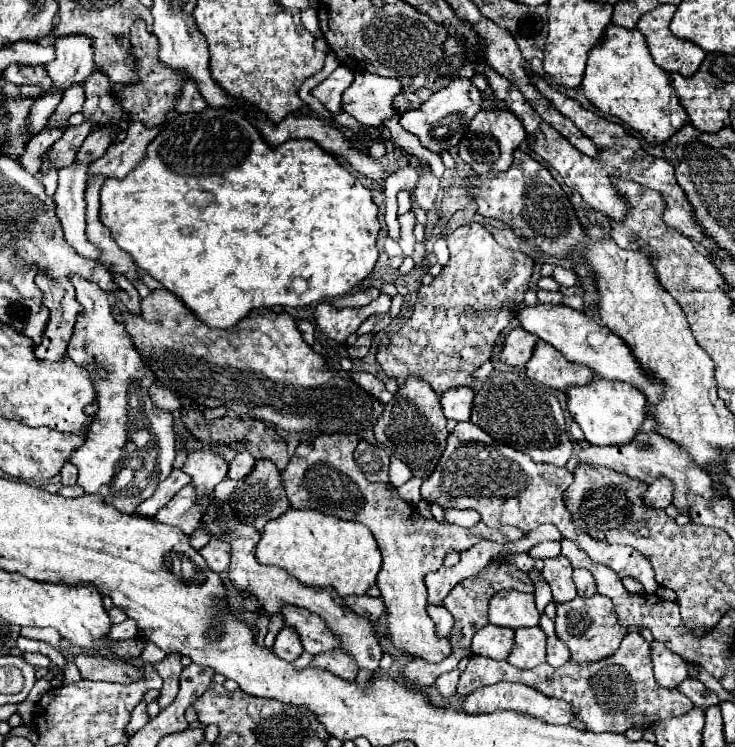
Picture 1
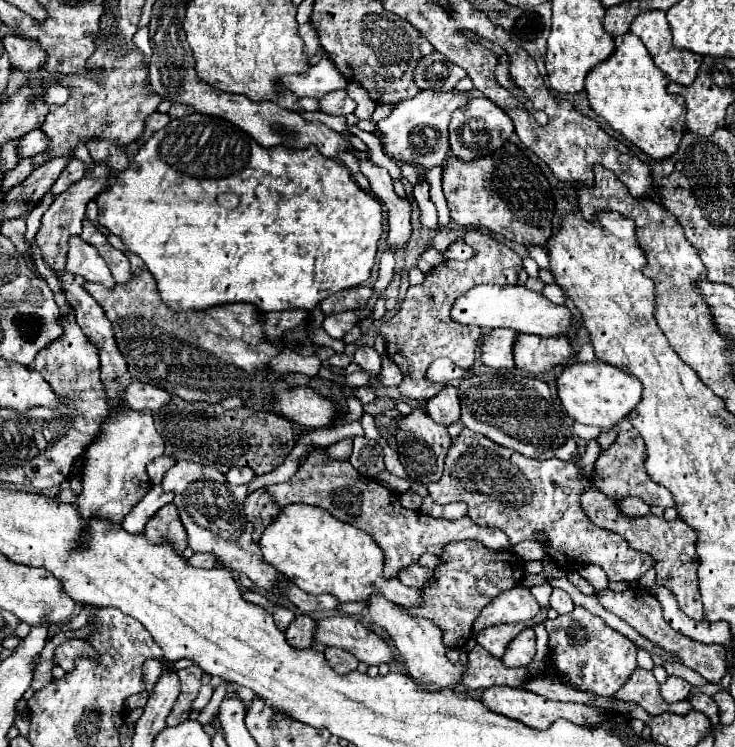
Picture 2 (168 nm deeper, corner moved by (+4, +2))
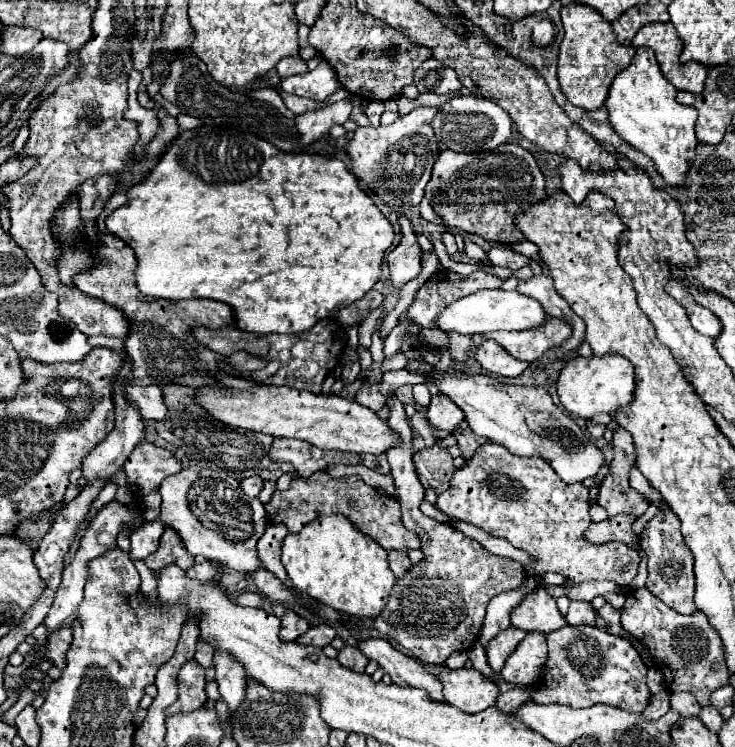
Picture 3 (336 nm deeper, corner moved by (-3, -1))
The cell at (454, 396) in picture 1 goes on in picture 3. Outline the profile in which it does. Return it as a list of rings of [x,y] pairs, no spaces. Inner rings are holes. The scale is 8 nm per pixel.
[[[433,396],[427,408],[427,420],[433,428],[453,432],[455,426],[465,418],[465,414],[447,398],[447,396]]]

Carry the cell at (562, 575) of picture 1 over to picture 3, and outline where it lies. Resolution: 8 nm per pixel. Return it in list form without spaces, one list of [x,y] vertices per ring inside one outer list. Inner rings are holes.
[[[571,602],[565,618],[567,618],[569,626],[581,626],[581,624],[595,626],[595,610],[587,602]]]

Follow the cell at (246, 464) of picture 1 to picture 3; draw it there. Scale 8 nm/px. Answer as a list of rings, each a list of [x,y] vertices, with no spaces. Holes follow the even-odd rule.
[[[251,476],[251,478],[245,478],[241,480],[241,488],[243,492],[249,496],[249,498],[257,498],[261,488],[263,488],[263,480],[259,476]]]

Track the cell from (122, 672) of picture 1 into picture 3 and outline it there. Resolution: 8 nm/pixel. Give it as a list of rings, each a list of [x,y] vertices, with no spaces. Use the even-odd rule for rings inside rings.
[[[67,626],[59,628],[57,632],[51,632],[49,640],[47,640],[47,652],[45,658],[53,662],[53,666],[57,666],[59,670],[65,668],[65,654],[69,650],[71,644],[71,632]]]

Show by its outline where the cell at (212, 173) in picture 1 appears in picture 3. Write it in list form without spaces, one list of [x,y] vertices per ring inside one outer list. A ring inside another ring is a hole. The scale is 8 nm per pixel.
[[[199,128],[181,132],[181,136],[169,146],[169,150],[161,156],[157,166],[145,176],[145,180],[127,190],[127,204],[117,208],[113,214],[107,216],[105,224],[111,234],[121,238],[137,258],[135,280],[137,288],[155,298],[209,298],[225,302],[233,308],[233,318],[239,330],[255,332],[255,334],[299,334],[311,330],[319,320],[335,316],[337,306],[347,306],[359,298],[363,298],[381,276],[381,262],[385,250],[393,244],[393,226],[375,206],[371,196],[359,188],[357,178],[347,170],[347,166],[337,158],[321,153],[281,152],[273,148],[267,140],[261,140],[253,134],[217,134],[211,128]]]

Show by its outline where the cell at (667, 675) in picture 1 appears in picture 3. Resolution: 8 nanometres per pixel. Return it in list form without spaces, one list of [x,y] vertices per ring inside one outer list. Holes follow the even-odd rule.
[[[679,692],[679,694],[671,696],[671,710],[679,712],[679,716],[683,716],[683,718],[693,718],[699,714],[701,706],[697,704],[695,696],[689,696],[687,692]]]

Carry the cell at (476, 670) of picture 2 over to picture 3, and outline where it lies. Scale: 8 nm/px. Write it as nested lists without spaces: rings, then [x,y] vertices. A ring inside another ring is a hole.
[[[527,576],[527,580],[521,582],[521,588],[509,590],[509,592],[501,592],[497,594],[489,604],[487,604],[487,616],[483,622],[483,630],[481,630],[481,644],[485,646],[493,636],[497,636],[497,632],[501,632],[503,628],[511,626],[511,610],[515,606],[519,606],[523,602],[523,598],[533,592],[533,588],[537,586],[535,578]]]

